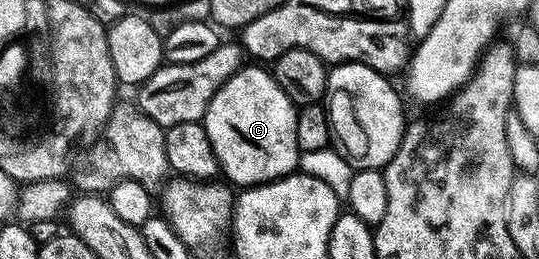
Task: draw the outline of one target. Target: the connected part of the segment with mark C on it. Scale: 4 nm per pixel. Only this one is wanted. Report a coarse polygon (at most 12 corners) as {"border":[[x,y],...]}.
{"border":[[242,65],[203,119],[237,188],[294,173],[298,107]]}

